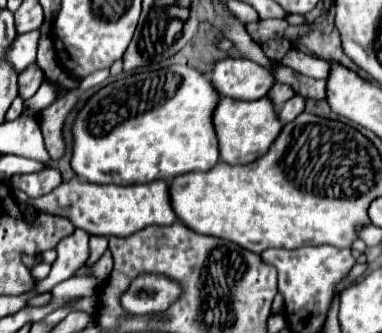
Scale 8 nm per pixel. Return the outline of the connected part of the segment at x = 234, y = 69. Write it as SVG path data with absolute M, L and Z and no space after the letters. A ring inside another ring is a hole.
M225 57L215 63L211 85L223 97L261 99L273 85L273 73L245 57Z

